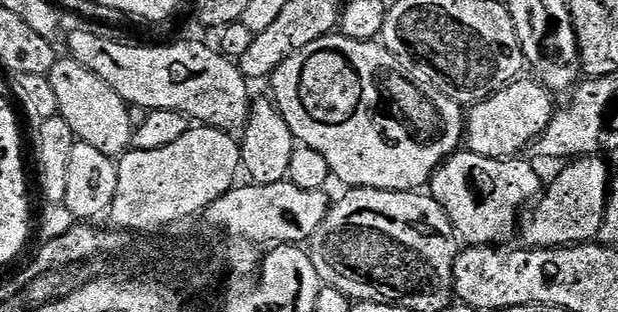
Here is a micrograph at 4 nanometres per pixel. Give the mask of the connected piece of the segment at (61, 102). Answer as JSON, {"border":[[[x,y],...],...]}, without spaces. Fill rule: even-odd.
{"border":[[[68,56],[57,61],[47,77],[51,88],[55,88],[57,113],[67,120],[67,124],[71,124],[74,139],[91,144],[91,148],[99,148],[99,152],[111,159],[130,149],[134,130],[128,115],[129,106],[118,96],[115,88]]]}

